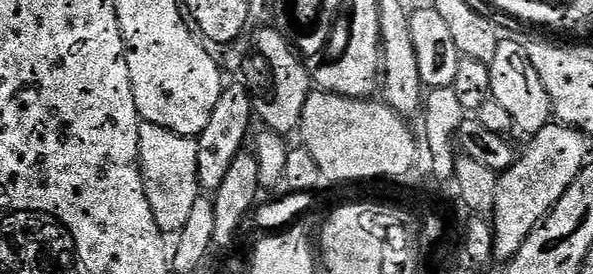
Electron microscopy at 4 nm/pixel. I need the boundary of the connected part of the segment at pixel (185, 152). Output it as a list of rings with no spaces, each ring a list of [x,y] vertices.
[[[142,122],[138,131],[138,164],[142,167],[142,184],[146,189],[152,216],[163,235],[177,235],[184,228],[184,224],[188,224],[188,216],[192,216],[192,208],[200,196],[197,178],[198,140],[168,132],[151,122]]]

